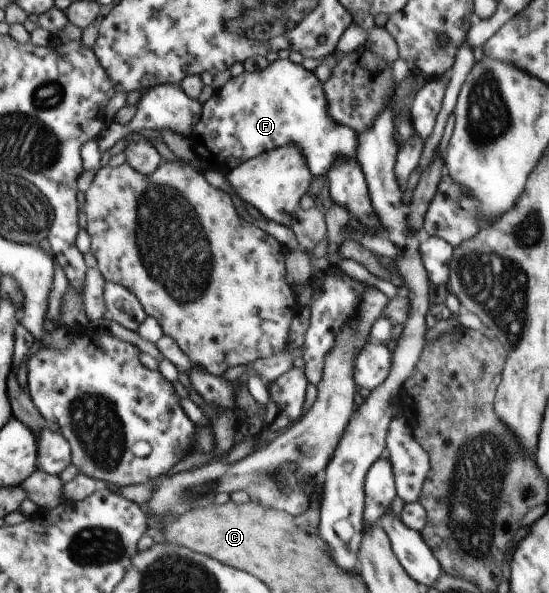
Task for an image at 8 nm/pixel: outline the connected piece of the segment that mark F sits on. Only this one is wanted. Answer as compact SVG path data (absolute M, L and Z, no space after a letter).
M290 59L277 60L261 71L245 71L238 77L229 79L229 82L217 89L215 95L203 105L203 118L193 127L189 139L193 153L207 163L210 170L225 174L237 165L267 151L279 149L283 145L295 145L303 153L311 175L325 176L335 163L335 159L356 159L357 151L357 134L329 117L323 83L317 79L314 71L307 71L303 65L295 64Z

